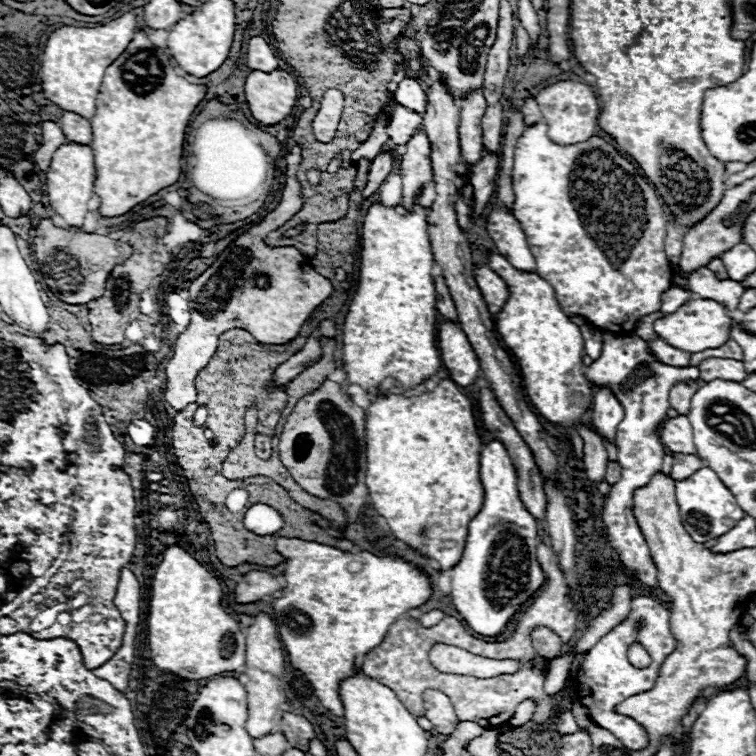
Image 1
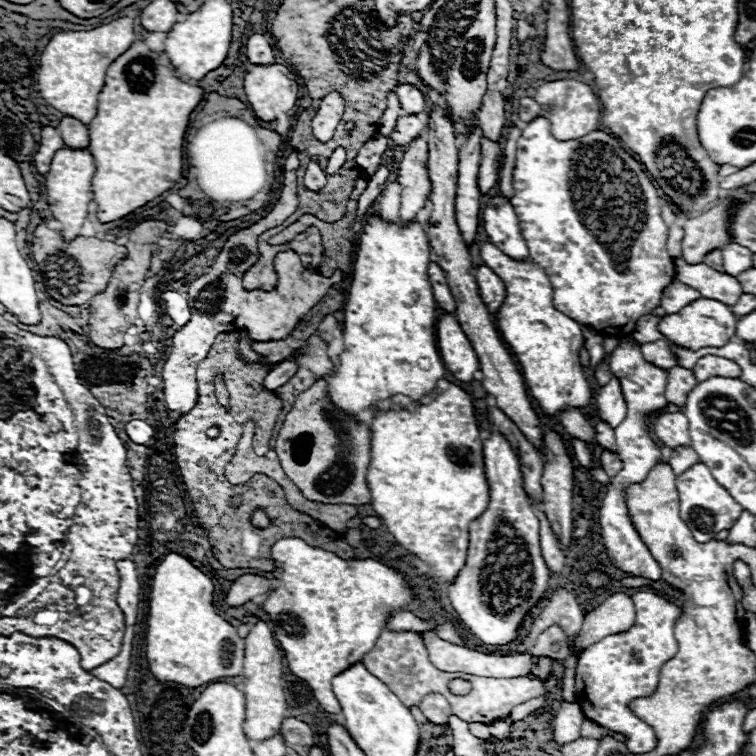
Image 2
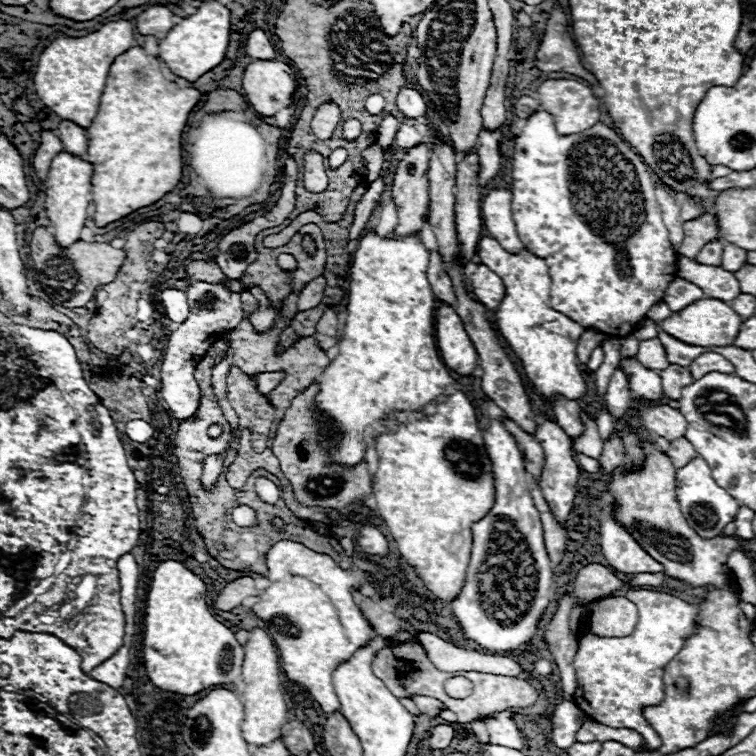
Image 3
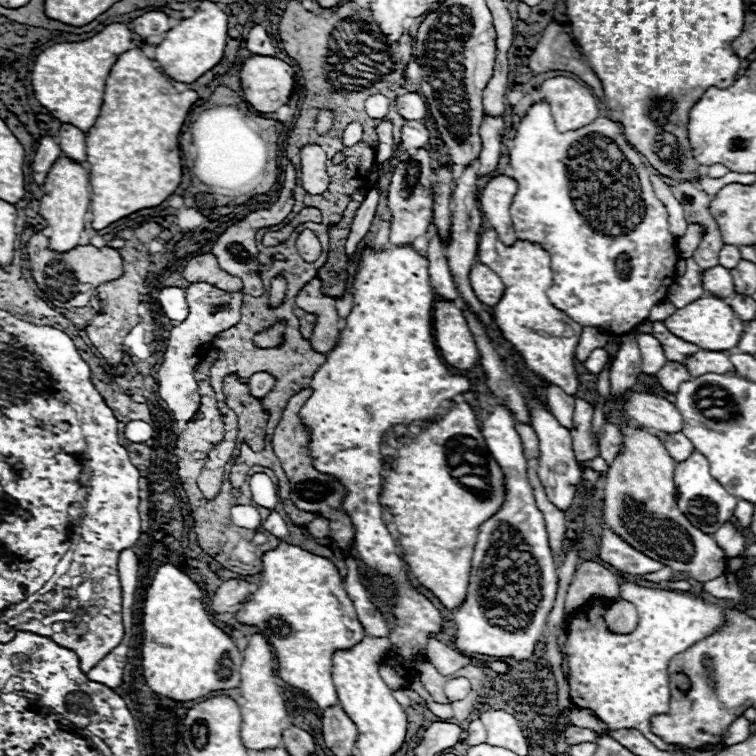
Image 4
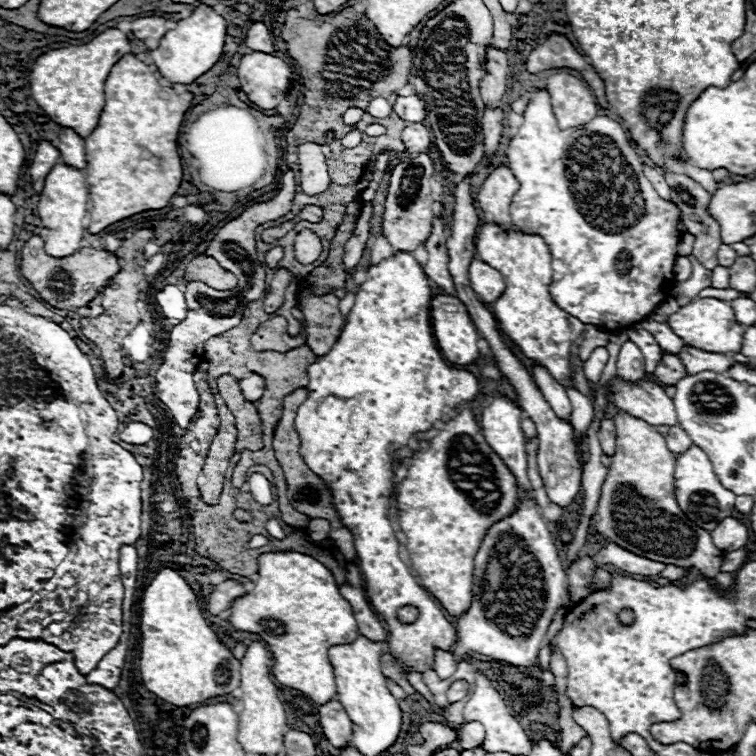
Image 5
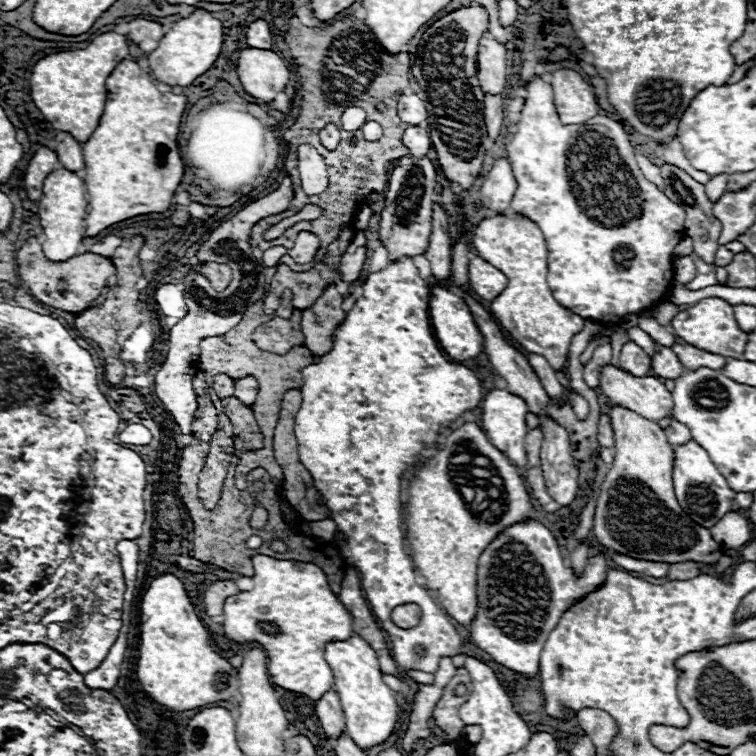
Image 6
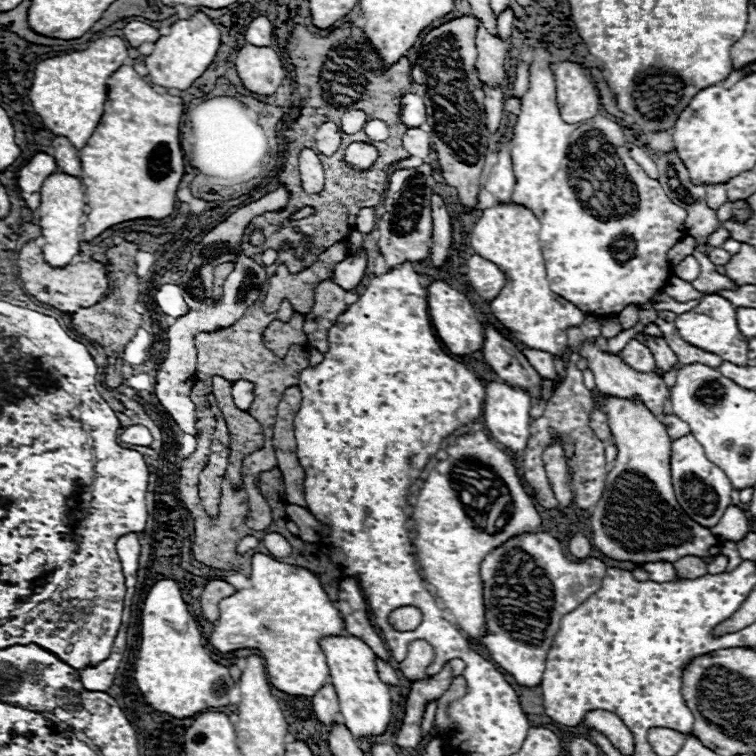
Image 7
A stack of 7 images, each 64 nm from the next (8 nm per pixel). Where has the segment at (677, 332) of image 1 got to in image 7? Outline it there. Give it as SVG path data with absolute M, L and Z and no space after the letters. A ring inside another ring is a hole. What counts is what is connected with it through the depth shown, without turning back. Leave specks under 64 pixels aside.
M716 294L704 296L696 308L692 308L690 312L678 314L674 326L680 332L680 336L684 336L684 340L688 340L690 344L696 344L696 348L714 352L722 360L730 360L734 364L748 364L748 356L746 356L748 338L740 334L738 324L736 324L736 308L726 298L716 296Z

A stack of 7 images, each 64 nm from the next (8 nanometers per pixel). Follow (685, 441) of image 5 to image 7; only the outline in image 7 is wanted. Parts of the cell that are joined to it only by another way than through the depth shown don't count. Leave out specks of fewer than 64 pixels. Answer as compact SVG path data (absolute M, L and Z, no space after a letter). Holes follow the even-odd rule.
M672 414L672 416L666 416L666 418L664 418L664 424L666 424L666 428L668 428L668 436L670 436L672 440L676 440L676 438L680 438L680 436L690 434L688 424L686 424L686 422L682 422L680 418L676 418L674 414Z

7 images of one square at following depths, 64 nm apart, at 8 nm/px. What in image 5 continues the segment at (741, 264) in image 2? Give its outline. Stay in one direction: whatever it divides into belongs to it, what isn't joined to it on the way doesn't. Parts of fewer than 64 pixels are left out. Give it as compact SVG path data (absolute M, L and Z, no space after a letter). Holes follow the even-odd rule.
M722 244L716 256L718 256L718 264L728 268L728 266L732 266L732 264L734 264L734 260L736 260L736 256L738 256L738 254L734 252L734 248L732 248L732 246L728 246L728 244Z

